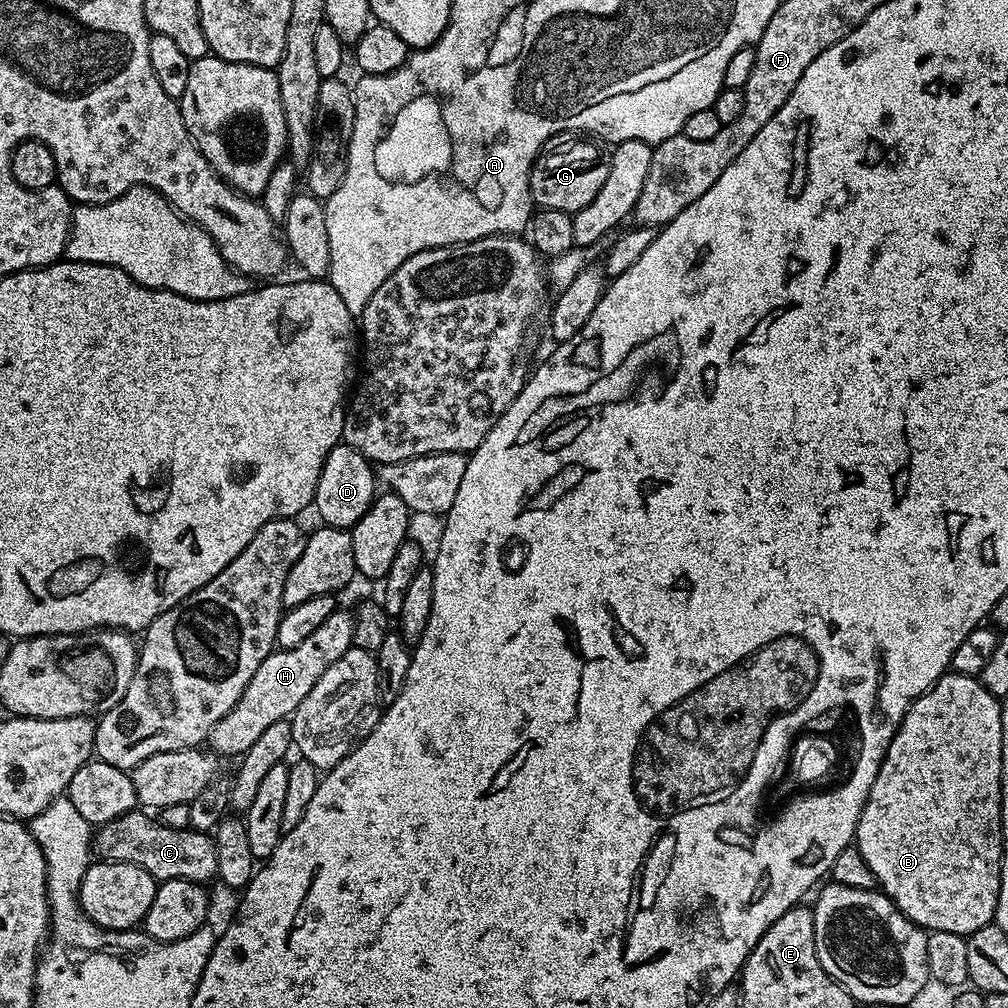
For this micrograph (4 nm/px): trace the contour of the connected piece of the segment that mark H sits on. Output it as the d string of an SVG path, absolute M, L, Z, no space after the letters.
M334 611L330 618L326 618L326 622L322 622L322 626L318 626L318 630L314 630L314 634L310 634L310 638L298 642L298 646L272 651L262 666L254 670L254 678L250 678L246 690L242 690L242 698L238 698L234 710L230 710L230 714L226 714L226 718L214 726L210 737L211 751L224 758L243 757L244 752L250 750L254 742L258 742L259 736L268 727L274 726L274 722L288 720L302 698L314 690L314 682L318 682L318 678L322 678L322 674L326 674L326 670L334 666L334 662L338 662L338 658L342 658L342 654L346 654L352 647L352 618L351 611Z

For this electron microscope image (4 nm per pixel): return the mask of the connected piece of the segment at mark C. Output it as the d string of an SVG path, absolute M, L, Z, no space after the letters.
M133 810L114 822L99 825L94 836L94 848L101 861L122 862L142 866L158 882L189 880L204 884L216 876L218 854L216 841L209 833L193 832L191 828L171 828L144 810Z

